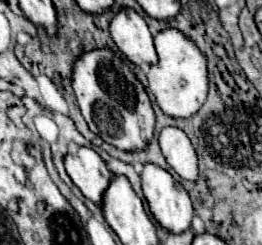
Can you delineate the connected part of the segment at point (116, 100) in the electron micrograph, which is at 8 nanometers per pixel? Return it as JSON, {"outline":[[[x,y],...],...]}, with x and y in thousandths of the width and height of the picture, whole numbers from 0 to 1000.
{"outline":[[[359,200],[321,216],[290,249],[275,347],[344,535],[382,551],[389,576],[466,616],[542,616],[580,576],[595,486],[580,429],[473,233],[450,233],[427,200]]]}

